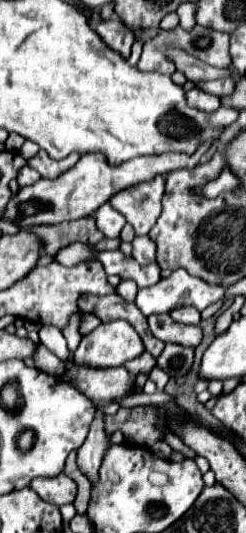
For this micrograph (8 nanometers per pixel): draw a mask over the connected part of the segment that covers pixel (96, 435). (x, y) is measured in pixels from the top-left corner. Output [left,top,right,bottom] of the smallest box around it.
[77,412,109,480]

